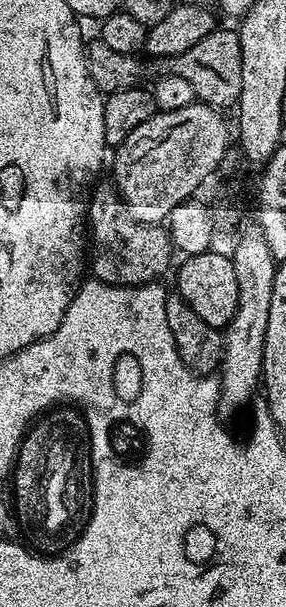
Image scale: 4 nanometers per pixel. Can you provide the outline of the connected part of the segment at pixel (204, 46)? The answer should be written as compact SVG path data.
M222 26L215 27L212 34L208 34L208 38L200 38L200 42L196 42L196 46L191 46L190 49L184 50L184 54L176 54L175 56L169 56L168 58L150 58L145 62L146 65L141 64L141 59L138 56L129 56L128 54L119 54L116 50L112 50L109 46L104 46L104 42L101 38L91 39L86 46L86 61L88 62L88 74L92 74L92 82L96 82L99 92L103 94L109 94L112 92L119 92L120 90L128 90L129 88L139 87L143 83L142 75L150 76L149 78L157 78L159 76L167 76L168 74L176 74L176 78L185 78L189 84L192 86L195 97L203 104L211 104L213 108L219 110L226 110L226 107L237 105L238 99L240 98L240 86L242 85L242 55L240 54L240 38L238 37L237 31L233 27L222 28Z

